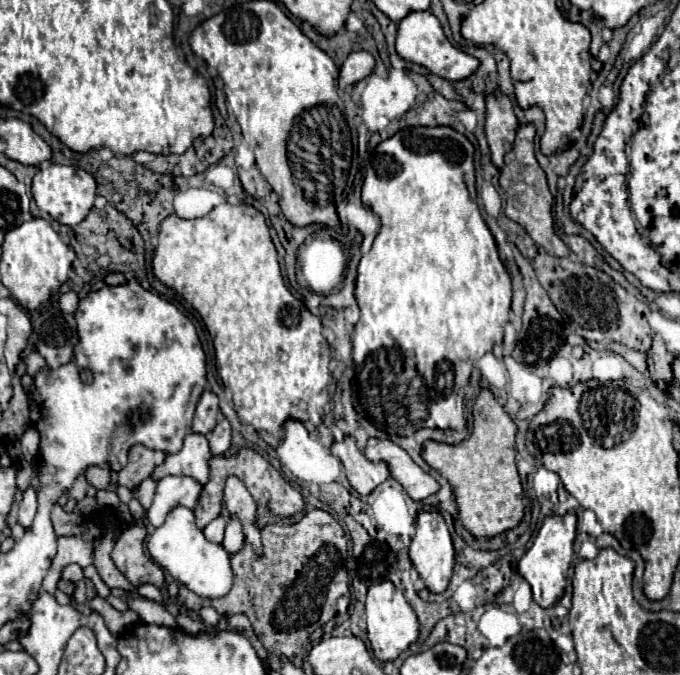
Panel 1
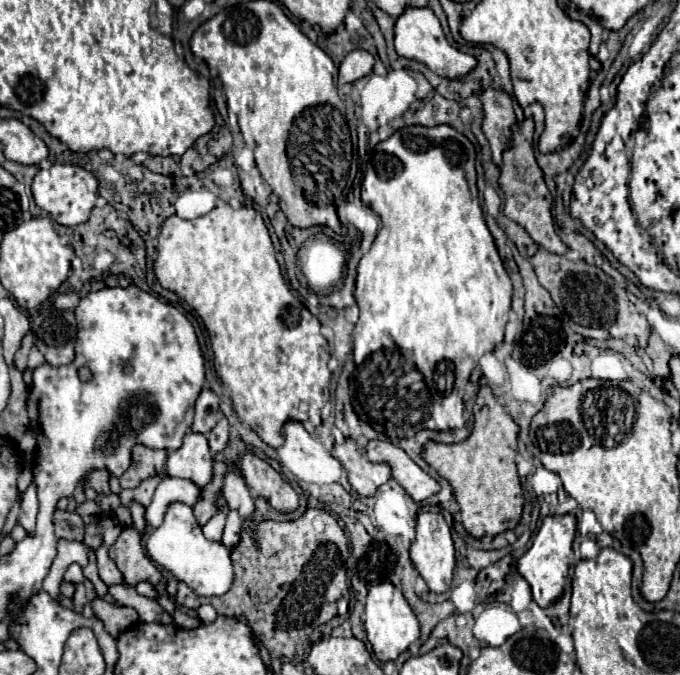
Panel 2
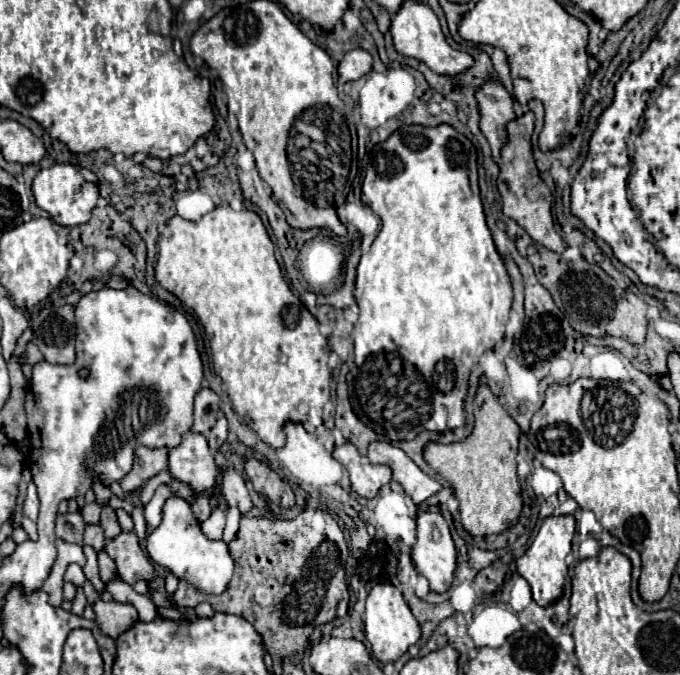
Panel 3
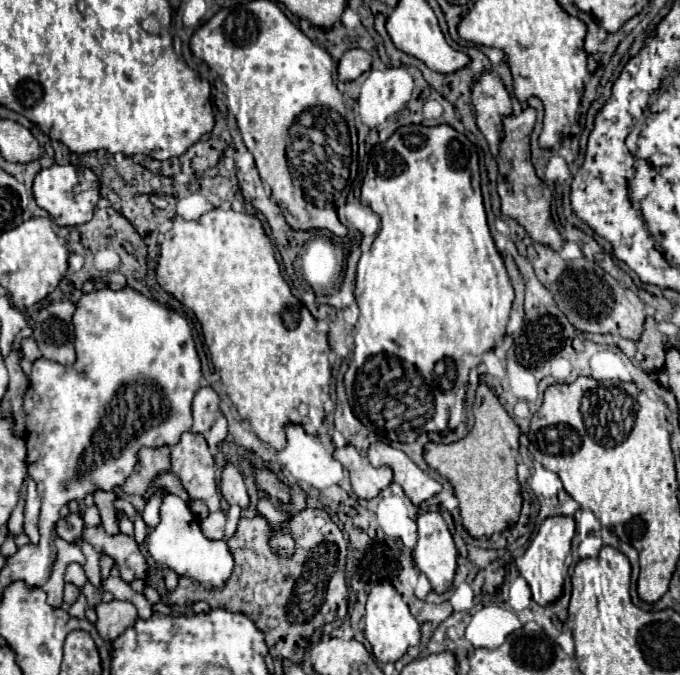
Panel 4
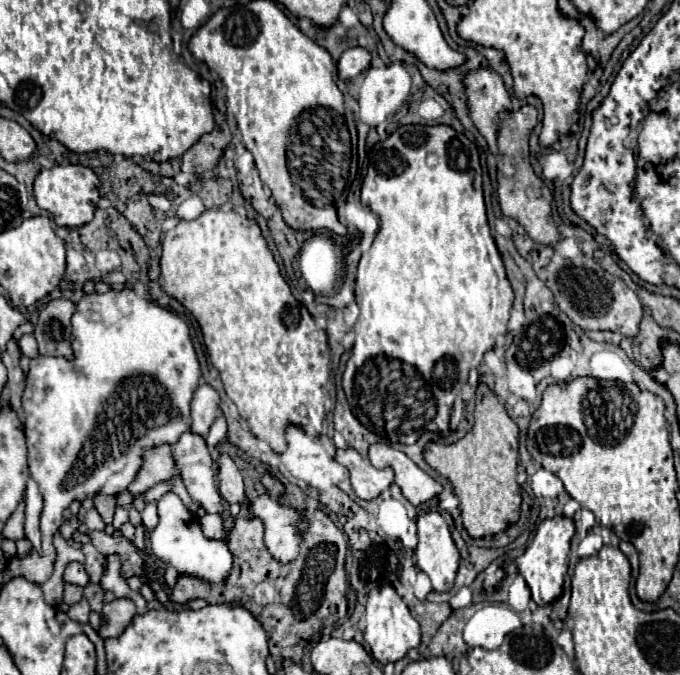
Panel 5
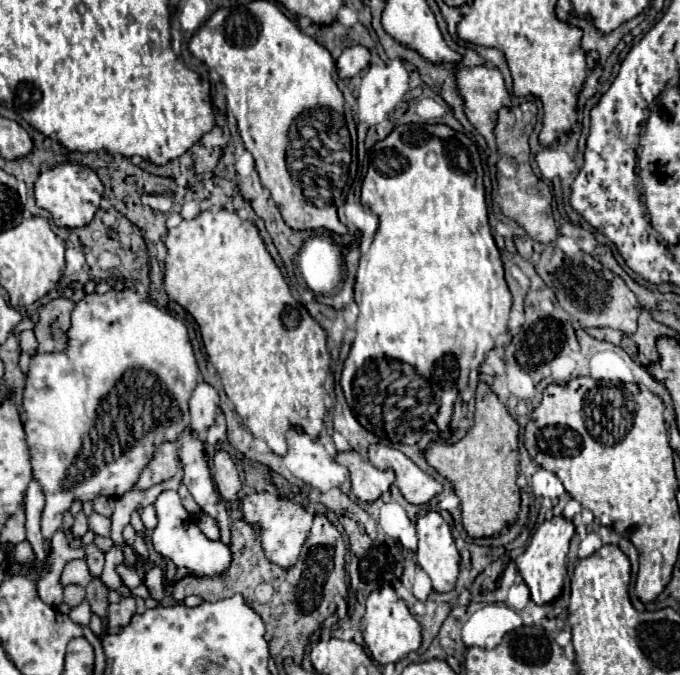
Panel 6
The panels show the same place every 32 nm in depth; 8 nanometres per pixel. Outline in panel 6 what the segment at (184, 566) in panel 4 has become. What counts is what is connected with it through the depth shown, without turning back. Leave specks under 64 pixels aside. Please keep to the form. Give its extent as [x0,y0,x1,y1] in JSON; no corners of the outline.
[150,490,232,578]

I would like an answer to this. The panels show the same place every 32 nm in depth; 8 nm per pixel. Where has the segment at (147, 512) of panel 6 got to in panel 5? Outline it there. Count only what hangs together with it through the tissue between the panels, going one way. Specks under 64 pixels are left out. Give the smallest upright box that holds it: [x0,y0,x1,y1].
[142,500,158,530]

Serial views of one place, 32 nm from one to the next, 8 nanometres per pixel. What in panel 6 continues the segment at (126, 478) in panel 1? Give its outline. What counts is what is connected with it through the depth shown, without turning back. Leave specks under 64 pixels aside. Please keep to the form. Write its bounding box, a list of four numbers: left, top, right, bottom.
[134,442,180,490]

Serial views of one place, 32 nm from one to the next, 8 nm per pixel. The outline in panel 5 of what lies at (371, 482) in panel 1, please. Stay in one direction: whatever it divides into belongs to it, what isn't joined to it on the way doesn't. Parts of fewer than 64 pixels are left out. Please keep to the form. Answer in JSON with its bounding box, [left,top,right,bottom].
[334,448,394,500]

